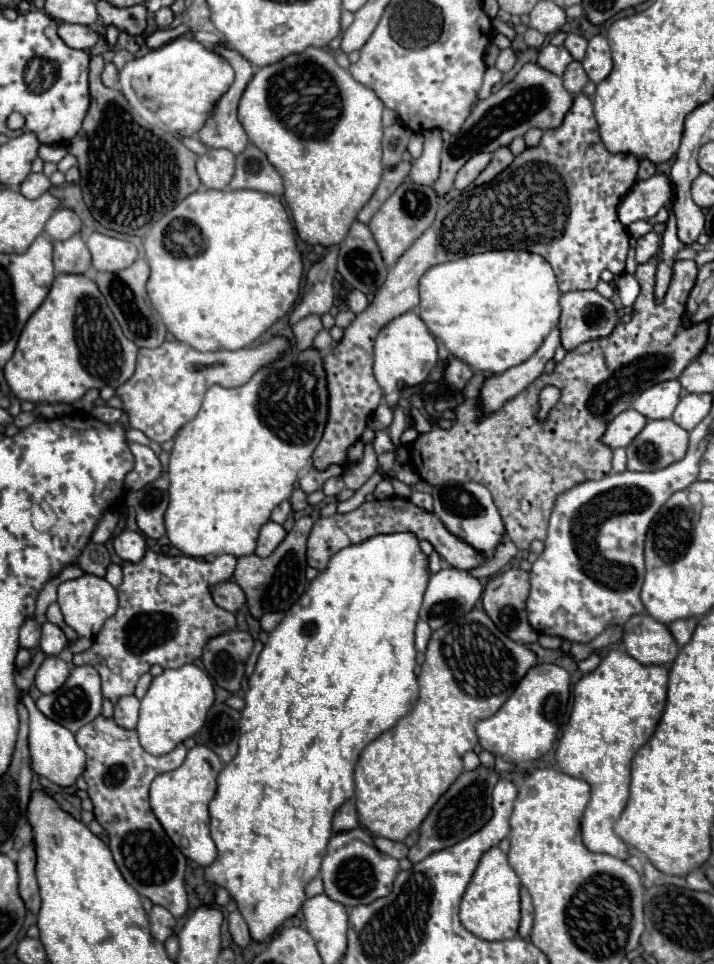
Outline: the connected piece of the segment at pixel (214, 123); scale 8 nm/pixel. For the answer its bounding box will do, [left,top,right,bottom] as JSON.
[197,42,253,154]

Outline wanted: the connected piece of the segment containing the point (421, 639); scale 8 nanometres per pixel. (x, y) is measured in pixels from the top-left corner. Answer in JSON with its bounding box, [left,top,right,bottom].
[415,620,431,652]

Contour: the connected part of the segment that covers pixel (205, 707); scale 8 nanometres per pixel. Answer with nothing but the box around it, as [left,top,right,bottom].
[137,664,215,754]

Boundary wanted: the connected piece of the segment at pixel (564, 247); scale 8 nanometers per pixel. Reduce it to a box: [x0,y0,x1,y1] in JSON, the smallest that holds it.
[313,94,637,470]

